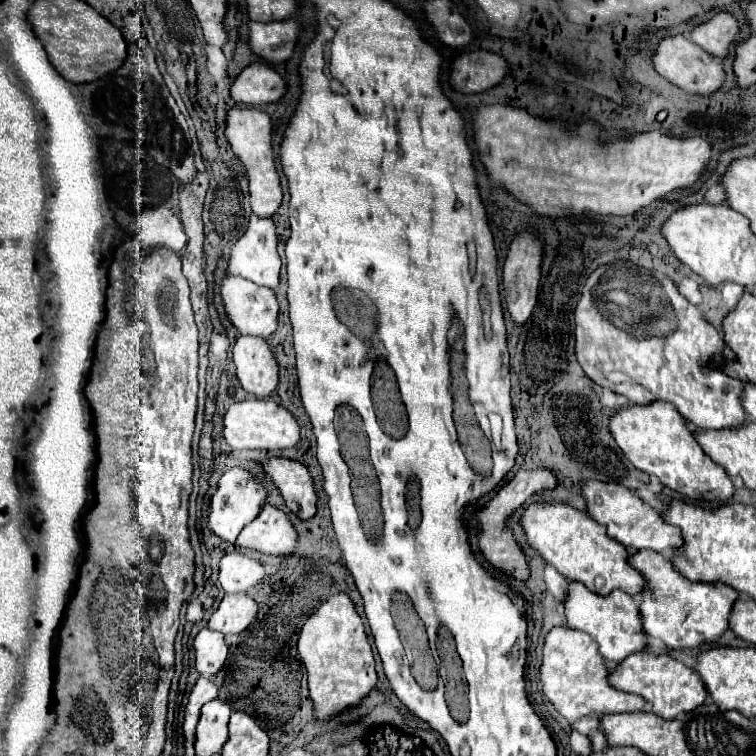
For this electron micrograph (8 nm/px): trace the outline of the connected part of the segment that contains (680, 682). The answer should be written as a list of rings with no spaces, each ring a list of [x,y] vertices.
[[[636,652],[630,654],[616,670],[610,672],[610,684],[624,692],[634,692],[646,700],[646,708],[664,720],[674,720],[682,712],[692,712],[708,698],[708,690],[696,670],[690,670],[670,654]]]

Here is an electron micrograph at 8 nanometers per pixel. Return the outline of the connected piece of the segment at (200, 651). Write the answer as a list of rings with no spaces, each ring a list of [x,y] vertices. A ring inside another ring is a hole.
[[[208,628],[200,630],[194,640],[194,648],[196,648],[196,670],[202,676],[210,678],[224,666],[228,656],[228,644],[220,632]]]

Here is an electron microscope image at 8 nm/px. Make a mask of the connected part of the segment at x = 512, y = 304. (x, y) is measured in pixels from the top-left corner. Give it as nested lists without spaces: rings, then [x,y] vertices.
[[[530,230],[520,232],[510,246],[508,258],[502,268],[502,290],[506,294],[506,310],[516,324],[524,324],[530,318],[532,308],[536,306],[538,284],[540,284],[540,262],[542,262],[542,242],[536,240]]]

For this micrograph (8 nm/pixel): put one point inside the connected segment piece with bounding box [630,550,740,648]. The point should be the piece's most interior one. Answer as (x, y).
(684, 614)

